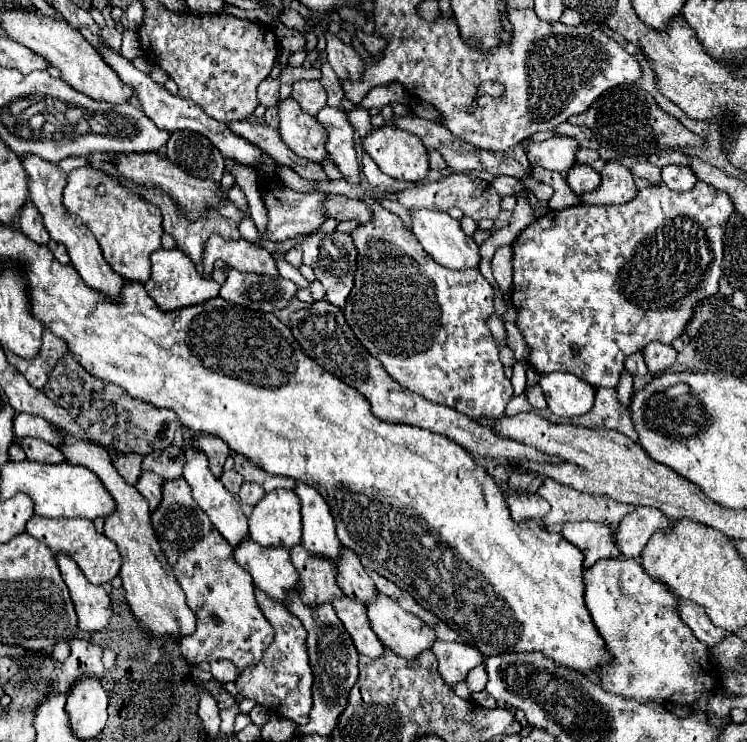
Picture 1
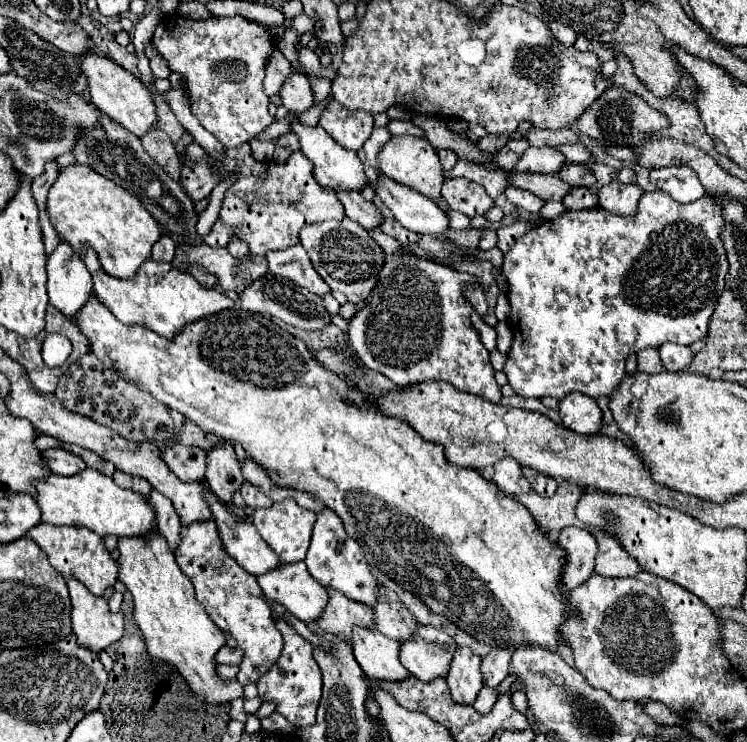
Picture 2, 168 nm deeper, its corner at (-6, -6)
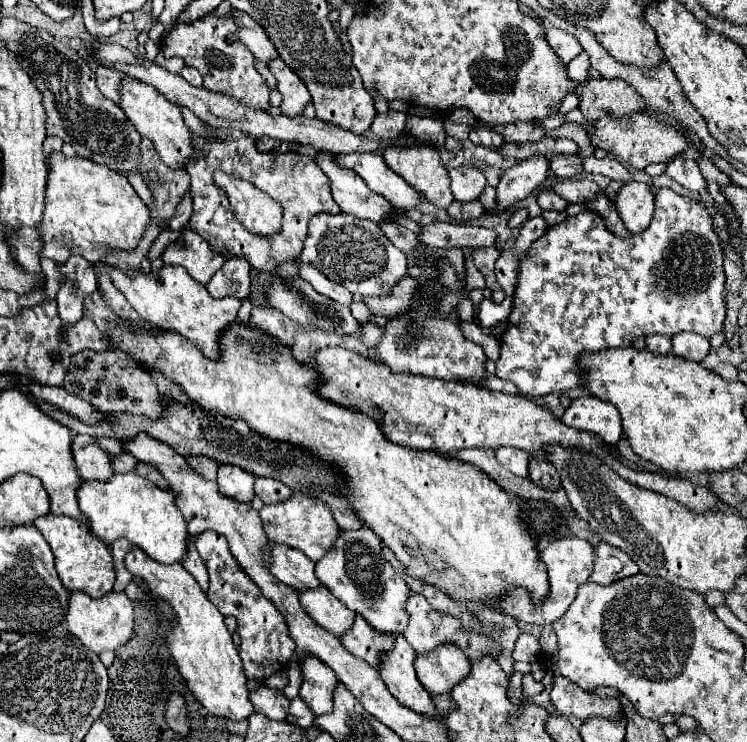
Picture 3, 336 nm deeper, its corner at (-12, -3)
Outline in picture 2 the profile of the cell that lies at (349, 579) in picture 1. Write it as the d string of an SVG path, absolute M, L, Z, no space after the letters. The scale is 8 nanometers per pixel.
M384 586L380 588L374 614L376 614L378 632L398 642L410 640L418 626L418 620L414 620L414 614L404 608L402 600L398 600L398 594Z

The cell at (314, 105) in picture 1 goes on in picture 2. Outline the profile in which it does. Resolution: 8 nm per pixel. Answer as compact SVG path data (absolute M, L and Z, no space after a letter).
M294 72L286 78L278 96L282 100L282 106L288 112L296 112L296 114L306 112L314 104L314 94L312 94L310 82L304 74L298 74L298 72Z

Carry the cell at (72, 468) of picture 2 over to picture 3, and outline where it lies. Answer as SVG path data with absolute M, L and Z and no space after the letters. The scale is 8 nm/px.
M74 435L72 459L80 477L86 481L106 481L112 475L112 467L108 465L108 453L102 451L90 435Z

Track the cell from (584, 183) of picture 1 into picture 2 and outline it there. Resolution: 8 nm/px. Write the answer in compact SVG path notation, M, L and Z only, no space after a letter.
M564 164L564 166L558 170L558 176L560 176L564 182L568 182L570 186L574 186L574 188L578 188L578 186L590 188L590 186L596 182L594 174L592 174L590 168L584 166L584 164Z

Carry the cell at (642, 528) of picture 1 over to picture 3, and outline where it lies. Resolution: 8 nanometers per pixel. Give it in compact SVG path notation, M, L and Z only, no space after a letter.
M600 541L596 547L596 561L594 561L594 571L590 581L600 583L600 585L608 585L614 583L618 579L630 577L638 573L638 565L632 563L632 559L622 553L620 549Z

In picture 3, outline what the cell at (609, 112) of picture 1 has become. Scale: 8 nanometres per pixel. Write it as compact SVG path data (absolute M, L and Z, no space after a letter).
M590 79L582 91L578 109L588 123L600 117L628 117L632 113L644 113L646 101L622 79Z

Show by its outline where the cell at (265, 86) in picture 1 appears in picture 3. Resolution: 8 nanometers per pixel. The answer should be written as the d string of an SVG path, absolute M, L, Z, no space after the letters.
M232 13L232 17L238 19L238 33L236 39L240 39L244 45L248 45L248 49L254 53L254 57L268 65L272 59L280 57L280 53L276 51L274 43L270 41L270 37L266 35L264 27L260 27L252 17L248 17L246 13Z

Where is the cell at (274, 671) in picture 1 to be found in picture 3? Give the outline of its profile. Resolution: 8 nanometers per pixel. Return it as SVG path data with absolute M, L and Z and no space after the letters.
M304 657L302 663L302 687L300 699L308 705L314 715L324 715L332 711L332 691L338 685L336 673L324 665L318 657Z

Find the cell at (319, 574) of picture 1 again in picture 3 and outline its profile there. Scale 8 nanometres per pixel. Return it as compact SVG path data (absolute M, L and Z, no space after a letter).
M356 615L354 625L340 635L340 643L358 659L364 659L372 667L378 669L378 657L380 653L392 649L394 645L394 635L390 633L380 633L376 631L364 617Z

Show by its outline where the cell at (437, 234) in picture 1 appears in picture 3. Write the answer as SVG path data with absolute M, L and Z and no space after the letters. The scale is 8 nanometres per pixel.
M350 153L336 157L338 165L356 171L372 191L384 195L396 209L414 211L420 203L426 201L426 197L420 191L416 193L412 185L408 185L384 163L380 153Z

